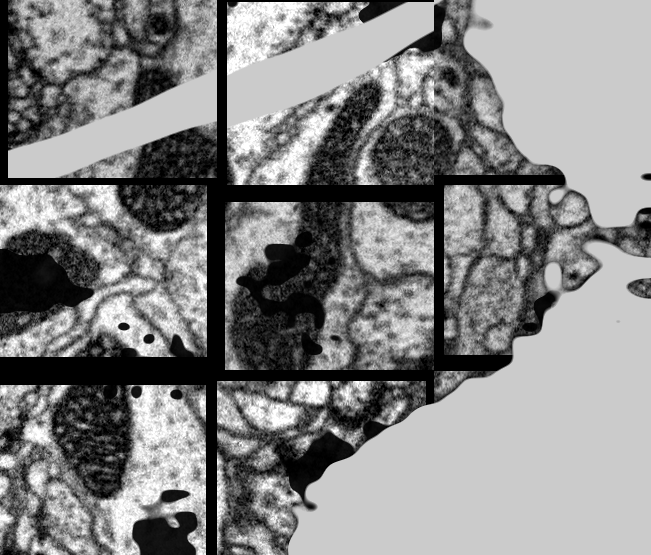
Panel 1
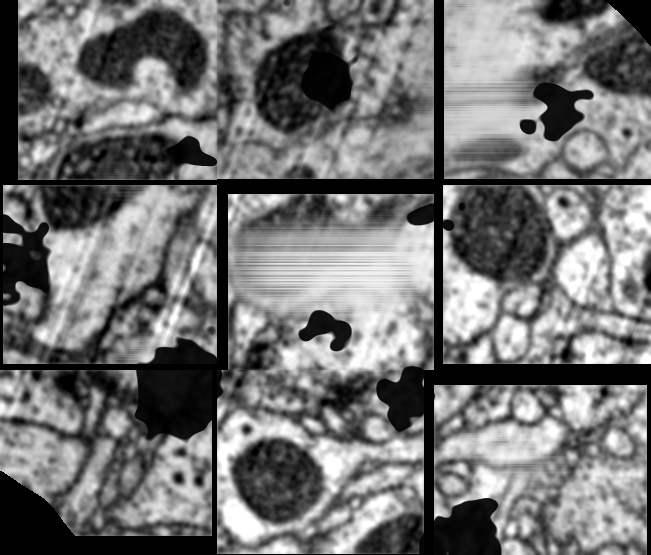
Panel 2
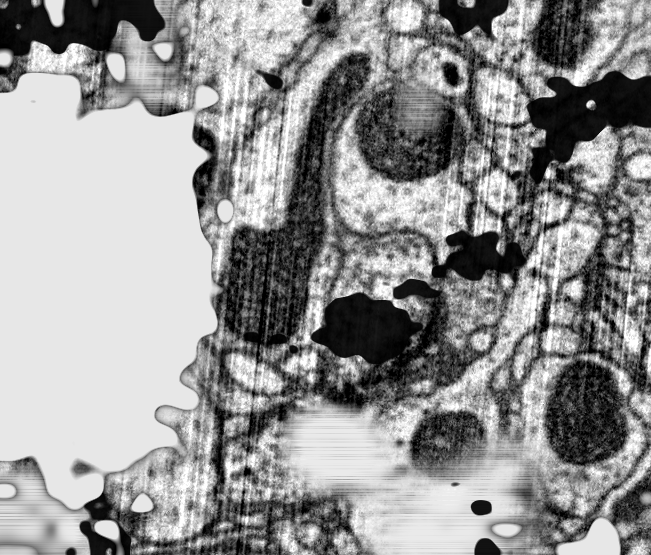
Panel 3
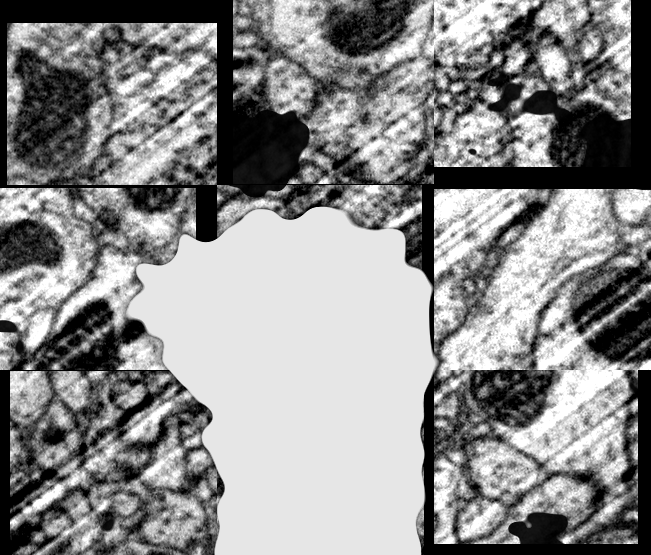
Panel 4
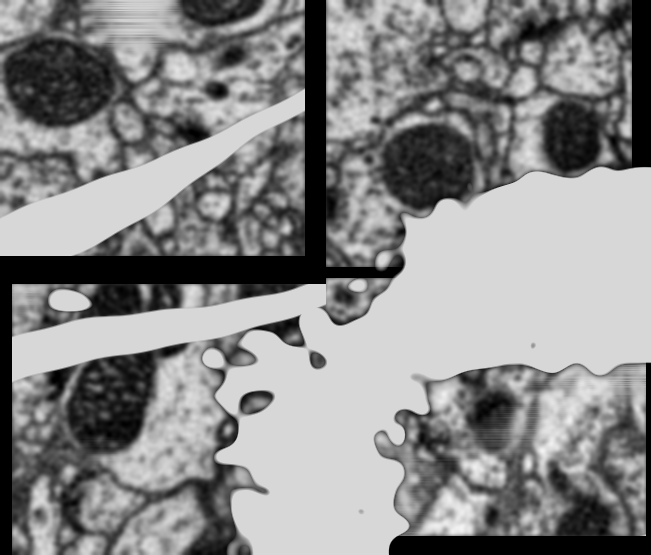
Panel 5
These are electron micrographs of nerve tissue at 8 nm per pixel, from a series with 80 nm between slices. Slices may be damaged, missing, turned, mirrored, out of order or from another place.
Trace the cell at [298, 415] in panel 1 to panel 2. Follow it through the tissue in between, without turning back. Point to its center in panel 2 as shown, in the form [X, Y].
[209, 278]

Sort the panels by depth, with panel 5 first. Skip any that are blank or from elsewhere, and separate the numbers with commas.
5, 4, 2, 3, 1

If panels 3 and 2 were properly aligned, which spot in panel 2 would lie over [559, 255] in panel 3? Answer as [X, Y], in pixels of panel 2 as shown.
[498, 445]

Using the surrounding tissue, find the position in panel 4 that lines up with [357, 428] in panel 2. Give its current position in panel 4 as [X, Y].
[40, 537]

